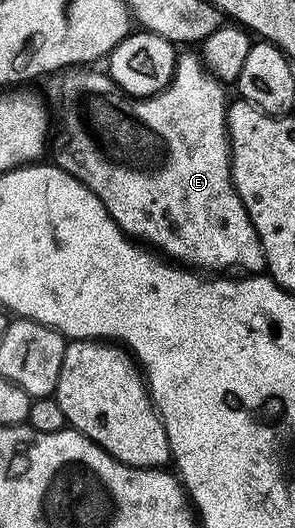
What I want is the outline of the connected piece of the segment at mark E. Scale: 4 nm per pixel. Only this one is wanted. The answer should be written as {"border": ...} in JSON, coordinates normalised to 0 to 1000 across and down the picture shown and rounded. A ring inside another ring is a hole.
{"border":[[[631,93],[631,97],[600,106],[597,117],[590,121],[590,148],[576,152],[569,163],[559,165],[556,170],[536,172],[525,180],[502,180],[492,186],[458,184],[451,180],[431,180],[424,172],[410,172],[400,165],[386,163],[386,152],[373,148],[369,140],[349,138],[346,142],[332,134],[302,134],[312,133],[302,125],[268,123],[268,125],[241,125],[234,131],[203,133],[186,140],[166,144],[163,155],[169,155],[169,195],[163,188],[163,203],[176,212],[176,286],[183,278],[183,301],[180,307],[193,311],[193,314],[207,316],[210,322],[227,324],[234,331],[244,335],[258,335],[268,339],[292,356],[312,366],[325,366],[325,373],[346,383],[353,388],[353,396],[366,396],[366,403],[376,411],[393,419],[393,426],[407,426],[407,434],[424,438],[431,445],[451,449],[468,456],[492,456],[512,470],[532,472],[559,489],[607,500],[627,502],[644,509],[681,509],[698,517],[766,517],[776,506],[824,506],[817,511],[834,517],[888,517],[902,513],[902,489],[895,487],[895,472],[881,464],[881,449],[868,441],[868,434],[854,426],[854,419],[841,411],[841,403],[827,396],[827,381],[814,381],[814,373],[807,371],[807,360],[793,356],[793,339],[780,331],[780,259],[766,252],[766,206],[773,201],[773,186],[766,188],[766,172],[769,167],[759,163],[753,155],[742,153],[729,142],[715,138],[715,134],[698,133],[695,119],[685,117],[681,110],[668,102],[658,104],[651,95]]]}

